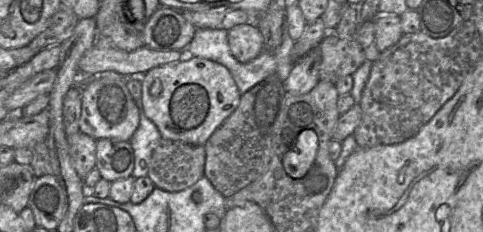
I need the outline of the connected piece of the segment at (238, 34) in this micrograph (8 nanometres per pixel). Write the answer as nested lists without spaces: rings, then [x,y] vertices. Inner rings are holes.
[[[255,22],[239,24],[227,31],[229,49],[234,58],[247,63],[264,50],[264,40]]]

